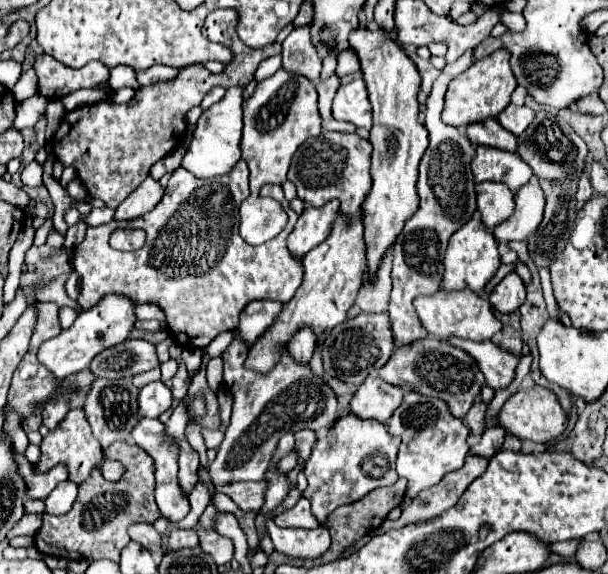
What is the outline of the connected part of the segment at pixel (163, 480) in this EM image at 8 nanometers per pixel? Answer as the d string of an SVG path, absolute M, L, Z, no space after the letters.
M142 417L140 423L132 429L132 439L156 461L156 503L158 503L162 515L166 515L168 521L174 521L174 523L182 521L190 511L190 503L178 483L178 463L176 463L178 461L178 457L176 457L178 447L166 437L164 425L158 419Z

